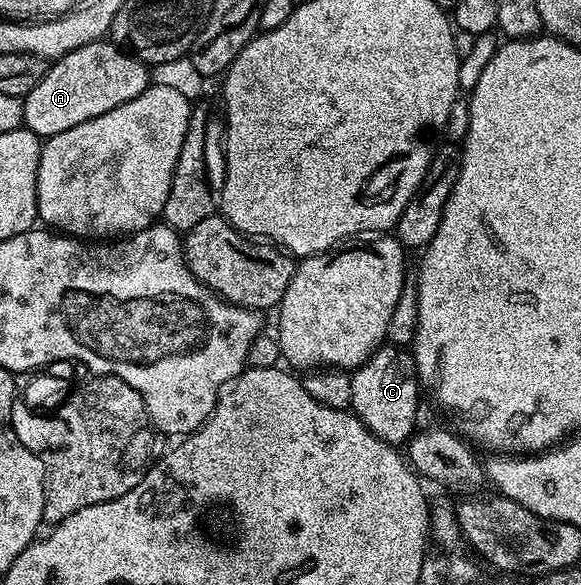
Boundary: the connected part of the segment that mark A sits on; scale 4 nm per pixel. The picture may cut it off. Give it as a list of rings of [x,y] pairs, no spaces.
[[[112,41],[83,45],[56,60],[24,96],[24,126],[38,137],[67,133],[67,129],[75,129],[75,125],[83,125],[83,121],[111,113],[111,109],[142,95],[151,86],[149,71],[136,55],[121,50]]]

